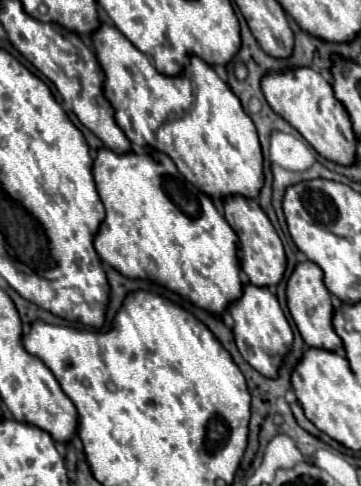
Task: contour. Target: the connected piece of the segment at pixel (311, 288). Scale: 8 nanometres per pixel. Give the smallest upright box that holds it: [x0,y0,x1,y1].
[286,261,342,351]

